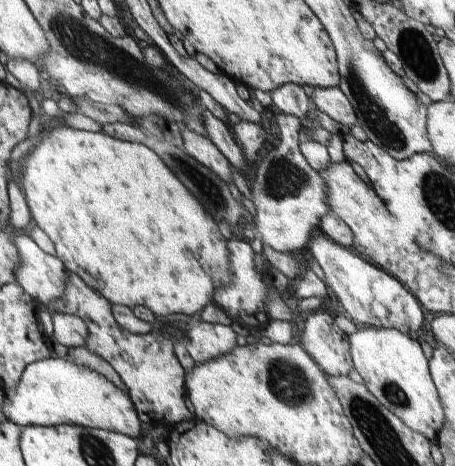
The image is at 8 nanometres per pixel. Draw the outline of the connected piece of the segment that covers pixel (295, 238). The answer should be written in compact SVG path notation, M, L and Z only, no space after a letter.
M279 112L277 126L281 142L274 151L262 156L263 160L255 164L251 179L248 179L251 201L257 212L252 224L256 236L261 238L264 246L279 252L303 253L307 251L313 232L319 231L321 216L330 214L331 208L327 204L328 194L323 178L311 168L299 151L302 119Z

